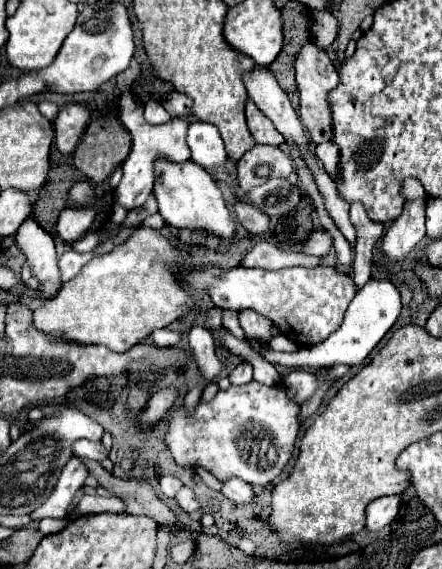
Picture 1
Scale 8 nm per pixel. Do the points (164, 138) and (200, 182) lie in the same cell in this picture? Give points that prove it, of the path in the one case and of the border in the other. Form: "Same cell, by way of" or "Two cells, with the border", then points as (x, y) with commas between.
Two cells, with the border (152, 194), (154, 184), (156, 181), (156, 162), (159, 159), (166, 159), (167, 161), (177, 163), (184, 163), (185, 161), (190, 160)

